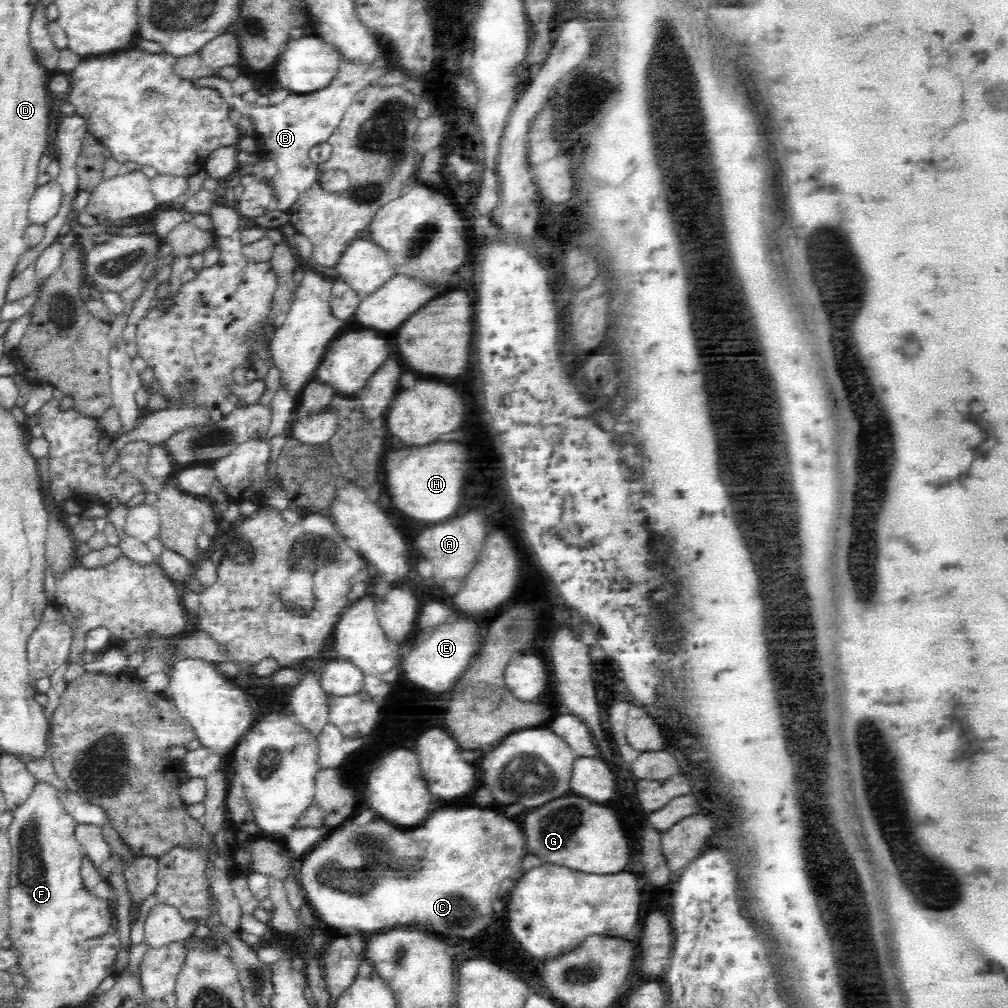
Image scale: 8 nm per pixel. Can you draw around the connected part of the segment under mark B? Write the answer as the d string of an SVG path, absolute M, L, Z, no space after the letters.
M342 57L339 74L329 86L326 86L326 89L308 94L292 93L286 97L286 100L274 106L248 104L240 96L234 94L230 82L220 76L200 78L195 81L195 86L214 88L226 99L231 109L255 121L258 153L276 163L276 174L268 181L272 193L276 196L277 209L286 213L294 202L298 201L298 196L309 190L310 186L316 182L317 164L308 156L310 148L327 141L340 125L344 112L350 106L354 95L386 73L386 66L383 63L377 63L372 69L364 69L362 65L354 65Z

